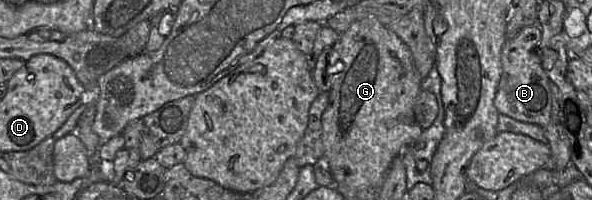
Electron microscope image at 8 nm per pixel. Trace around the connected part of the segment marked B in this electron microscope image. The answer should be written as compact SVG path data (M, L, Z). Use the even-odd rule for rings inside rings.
M538 22L523 28L515 38L506 40L501 54L502 73L496 91L494 105L500 114L515 120L536 124L543 128L556 169L562 170L571 163L570 142L560 123L551 121L552 94L549 77L544 71L537 46L542 32Z

